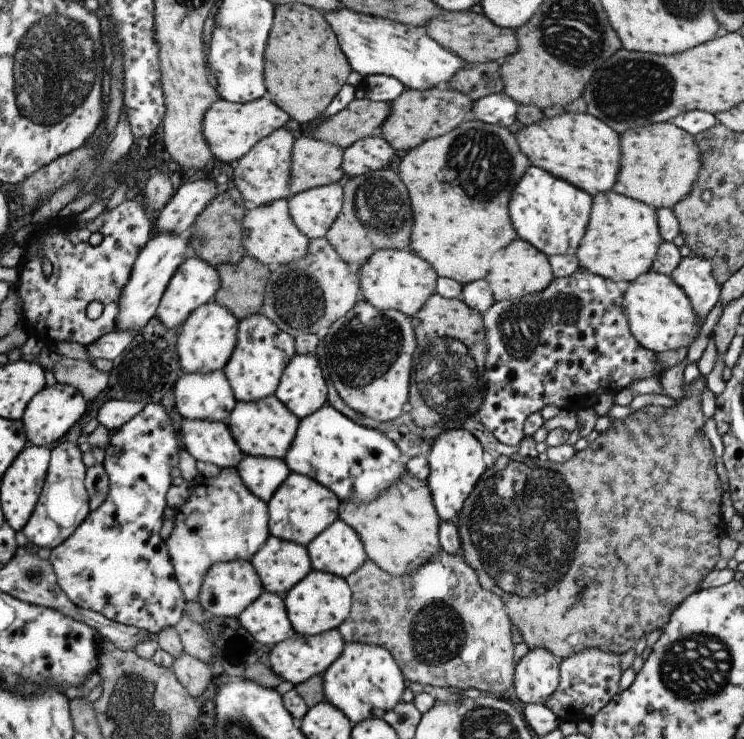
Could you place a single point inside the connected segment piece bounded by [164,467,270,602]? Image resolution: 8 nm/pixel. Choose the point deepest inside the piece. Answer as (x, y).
(221, 521)

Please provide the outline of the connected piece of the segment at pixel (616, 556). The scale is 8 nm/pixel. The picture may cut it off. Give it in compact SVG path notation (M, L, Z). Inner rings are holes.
M699 375L684 391L684 397L671 408L645 406L631 412L623 420L612 420L608 430L599 433L580 452L567 462L556 464L545 458L528 458L517 455L496 456L492 466L486 468L475 482L462 510L455 519L462 559L474 571L478 584L495 594L503 604L510 624L517 627L523 643L529 649L542 647L559 660L571 657L590 647L611 651L621 656L631 649L641 637L665 627L672 611L696 591L702 579L714 568L719 559L718 543L725 536L726 526L720 512L721 494L724 489L718 460L709 440L703 434L704 416L700 406L700 393L706 388L706 378Z

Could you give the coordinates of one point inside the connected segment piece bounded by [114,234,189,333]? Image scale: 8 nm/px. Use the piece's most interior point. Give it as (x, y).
(154, 265)

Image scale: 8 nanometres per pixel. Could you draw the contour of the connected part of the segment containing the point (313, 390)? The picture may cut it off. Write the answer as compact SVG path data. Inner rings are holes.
M295 354L283 370L273 395L297 419L326 404L326 379L317 357Z

